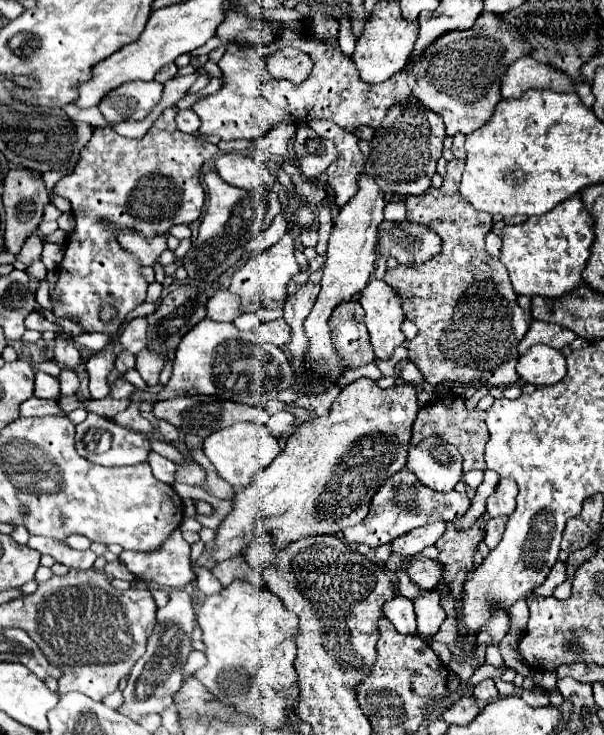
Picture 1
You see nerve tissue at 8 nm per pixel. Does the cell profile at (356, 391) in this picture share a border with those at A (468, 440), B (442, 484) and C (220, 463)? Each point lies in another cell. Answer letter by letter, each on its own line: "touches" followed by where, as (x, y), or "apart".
A: touches (412, 426)
B: touches (407, 455)
C: touches (271, 462)

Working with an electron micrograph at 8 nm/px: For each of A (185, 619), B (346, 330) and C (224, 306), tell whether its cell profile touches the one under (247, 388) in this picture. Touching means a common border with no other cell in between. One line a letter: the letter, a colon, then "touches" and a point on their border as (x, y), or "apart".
A: apart
B: apart
C: touches (218, 321)

